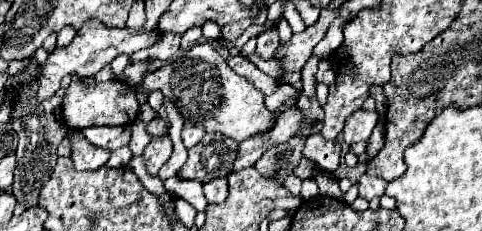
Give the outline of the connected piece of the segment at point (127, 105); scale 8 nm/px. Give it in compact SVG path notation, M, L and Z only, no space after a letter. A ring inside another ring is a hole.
M110 79L104 83L84 85L74 81L64 95L62 101L62 119L72 129L84 129L92 125L128 125L136 119L140 103L134 95L134 87L122 85L122 81Z

